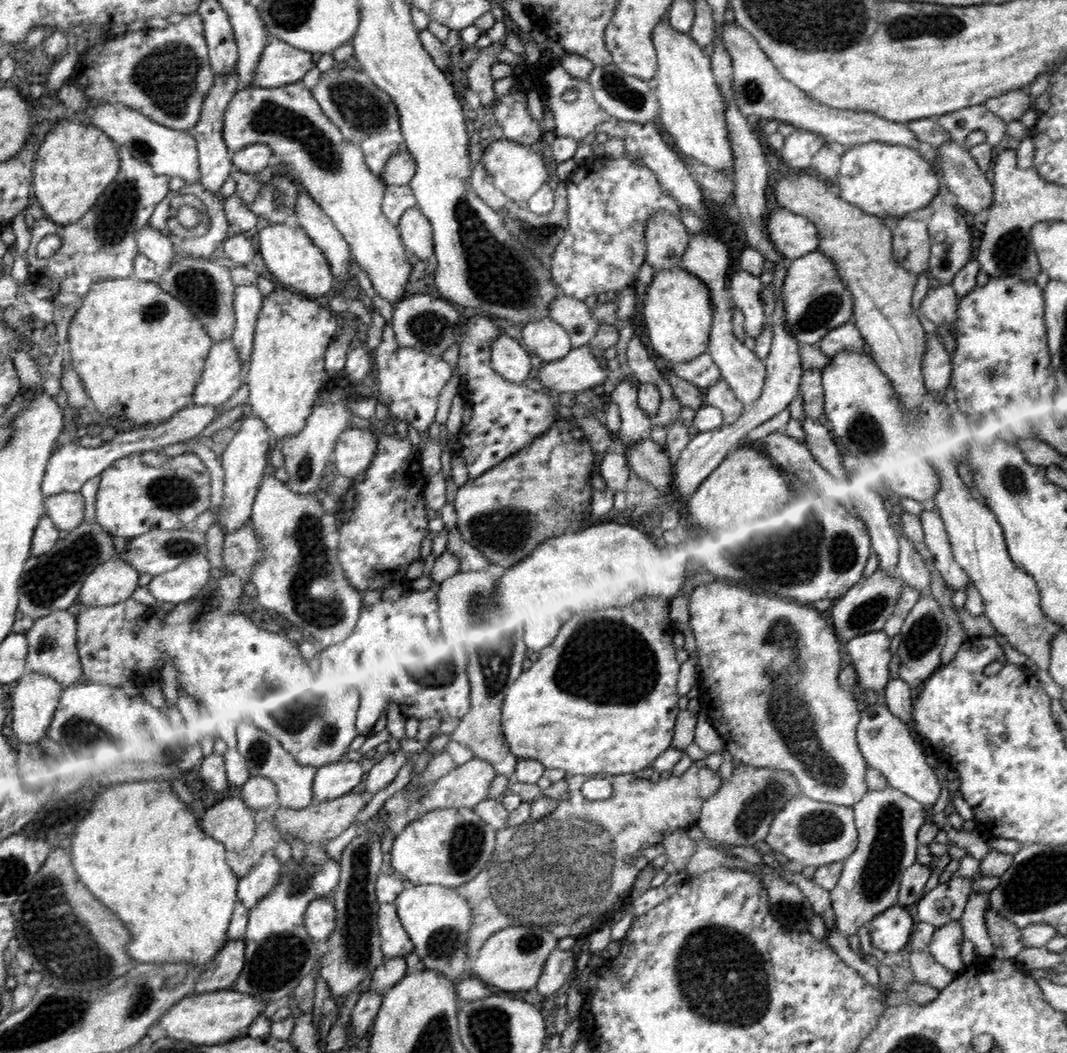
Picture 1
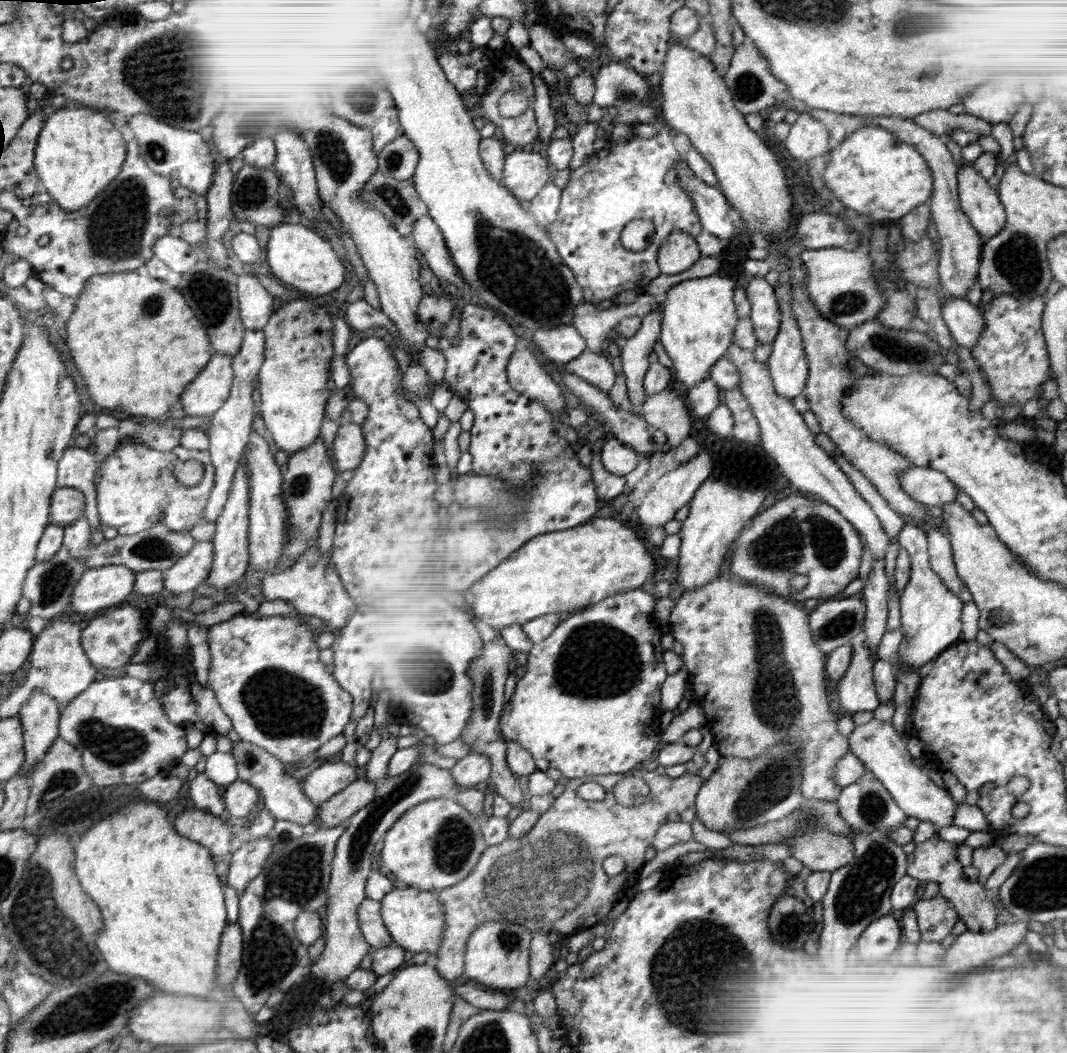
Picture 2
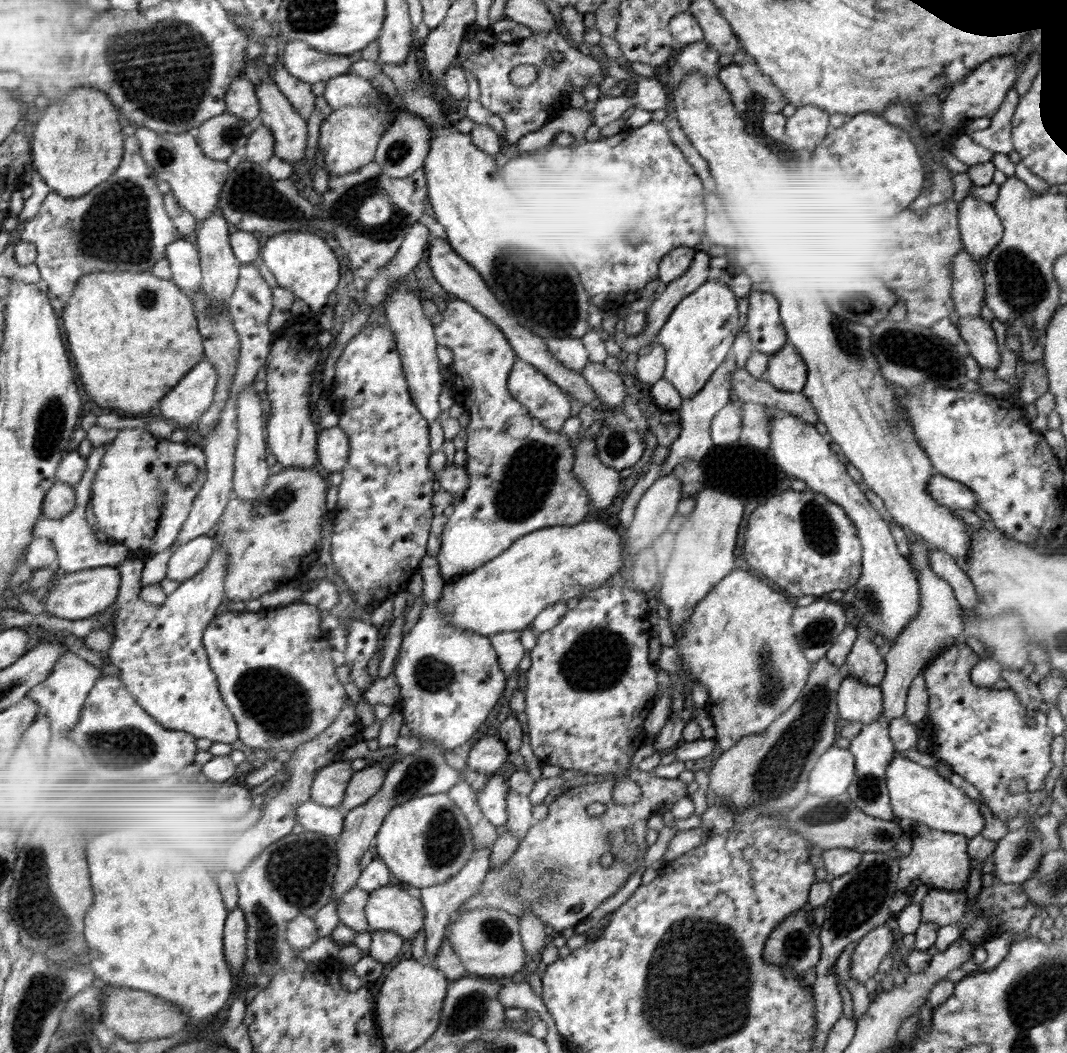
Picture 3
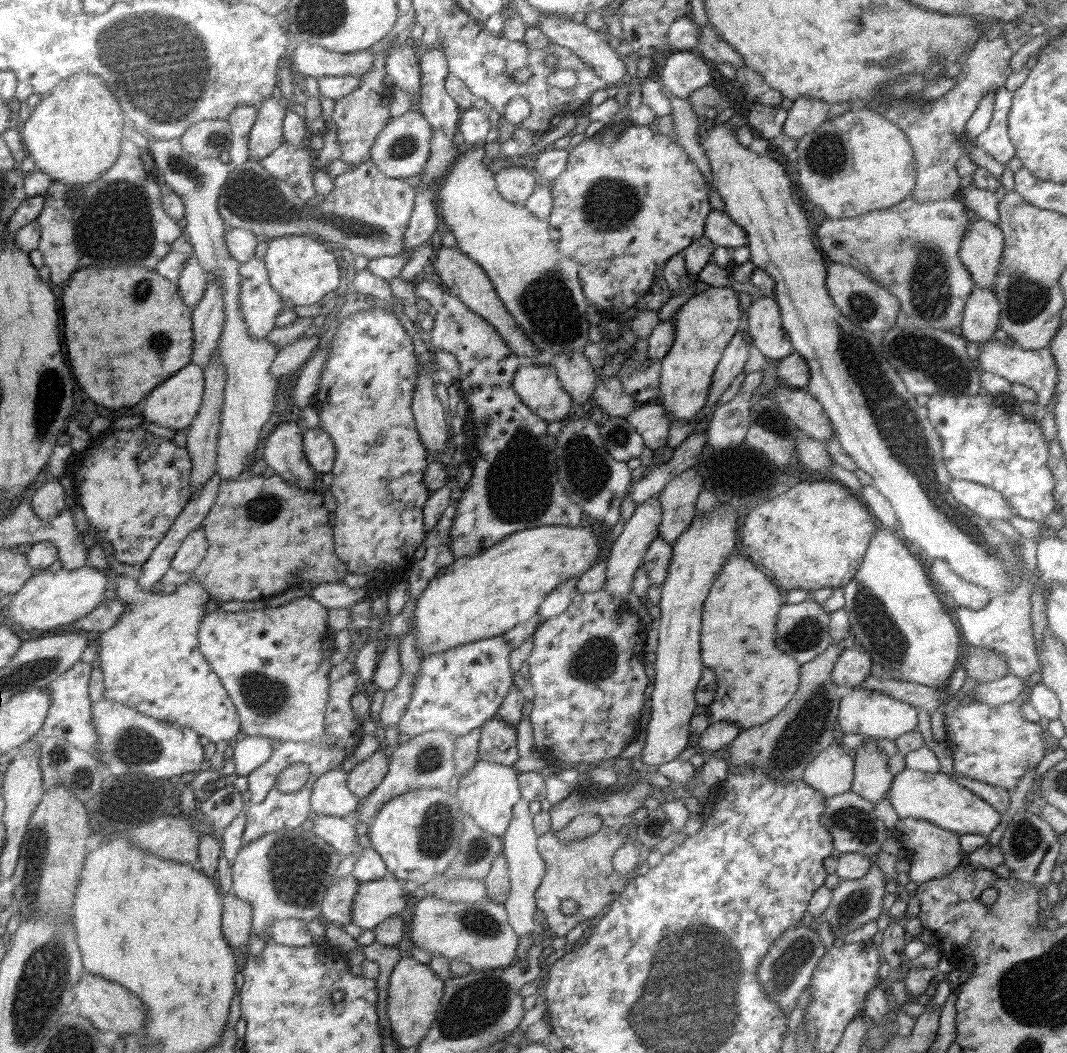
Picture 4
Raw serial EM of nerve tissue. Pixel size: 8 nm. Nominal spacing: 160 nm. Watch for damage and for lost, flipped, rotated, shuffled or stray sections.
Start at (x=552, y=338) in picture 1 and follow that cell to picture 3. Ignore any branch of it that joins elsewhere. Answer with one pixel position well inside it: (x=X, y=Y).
(x=572, y=352)

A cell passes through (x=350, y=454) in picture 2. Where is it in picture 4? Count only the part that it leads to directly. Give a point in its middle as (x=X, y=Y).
(x=320, y=450)

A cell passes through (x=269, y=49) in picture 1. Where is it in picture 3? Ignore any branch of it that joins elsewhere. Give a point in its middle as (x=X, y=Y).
(x=310, y=66)

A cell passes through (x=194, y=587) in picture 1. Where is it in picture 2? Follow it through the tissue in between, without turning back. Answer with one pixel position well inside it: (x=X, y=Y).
(x=188, y=575)

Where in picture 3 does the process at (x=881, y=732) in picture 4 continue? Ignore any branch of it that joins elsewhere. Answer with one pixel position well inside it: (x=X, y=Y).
(x=860, y=703)

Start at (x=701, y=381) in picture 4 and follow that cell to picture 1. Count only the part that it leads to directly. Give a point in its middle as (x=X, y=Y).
(x=680, y=313)

